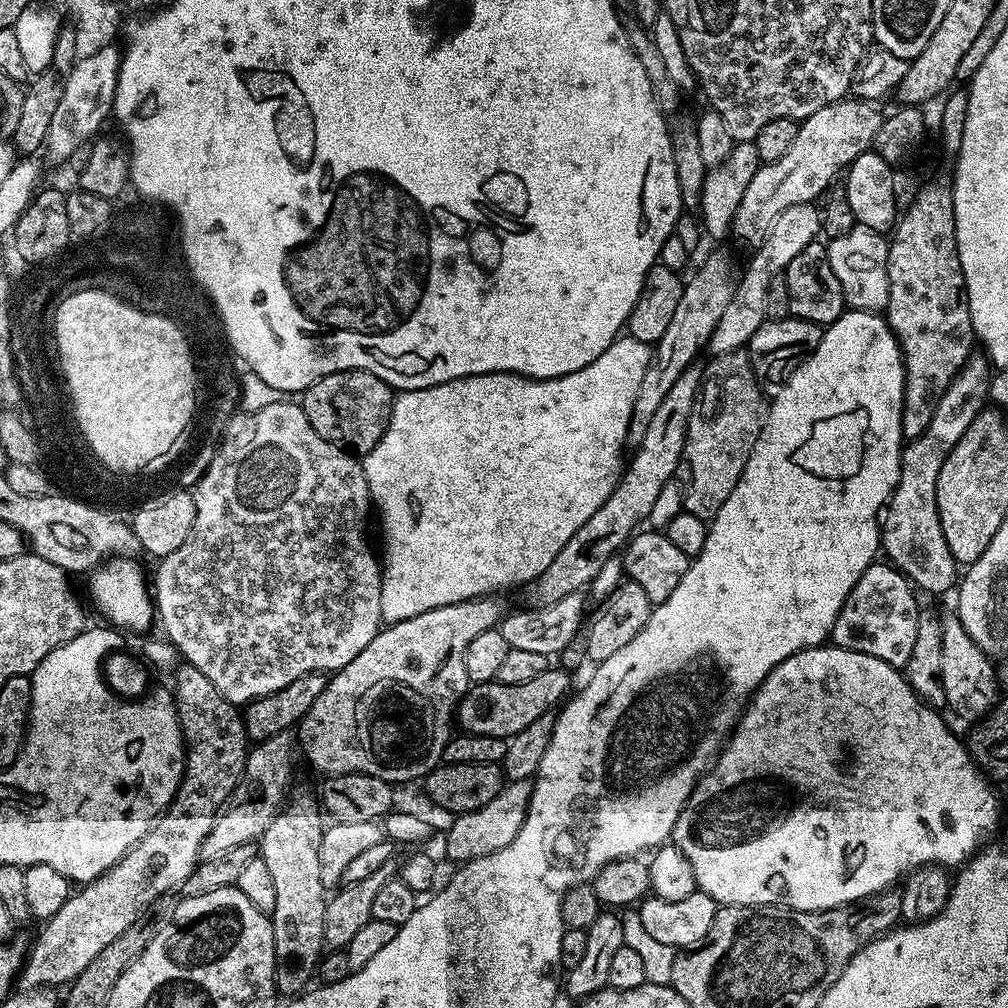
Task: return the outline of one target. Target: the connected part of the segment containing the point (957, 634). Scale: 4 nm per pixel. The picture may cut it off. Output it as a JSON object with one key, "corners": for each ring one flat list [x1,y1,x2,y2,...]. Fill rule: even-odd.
{"corners":[[943,613,942,626,942,678,943,693,947,707,953,709,962,719,971,722,983,719,999,701,1000,683,997,669,989,657,969,637,957,613]]}

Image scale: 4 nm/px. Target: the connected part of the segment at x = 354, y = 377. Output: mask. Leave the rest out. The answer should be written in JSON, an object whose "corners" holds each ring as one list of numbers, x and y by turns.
{"corners":[[350,368,347,372,335,372,323,376,302,393,302,407,310,426,316,433,356,454,367,454,382,438,392,421,394,389,382,378,364,372,360,368]]}

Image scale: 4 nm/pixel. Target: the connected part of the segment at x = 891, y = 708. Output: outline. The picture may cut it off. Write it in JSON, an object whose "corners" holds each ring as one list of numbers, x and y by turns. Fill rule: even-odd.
{"corners":[[821,646,807,648,776,664,748,701,743,716,716,757,716,763,708,769,684,803,672,831,671,843,678,845,694,866,697,889,710,894,710,898,714,898,720,906,775,904,799,912,825,912,831,908,856,906,877,892,887,892,917,868,939,866,945,870,956,870,967,864,981,847,980,839,999,826,1000,800,995,790,987,784,989,781,982,775,965,741,961,737,959,740,944,725,940,715,931,704,925,704,920,699,901,669,870,654]]}

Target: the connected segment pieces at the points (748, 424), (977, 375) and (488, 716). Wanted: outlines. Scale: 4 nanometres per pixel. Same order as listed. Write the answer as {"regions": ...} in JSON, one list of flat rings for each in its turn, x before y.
{"regions":[[[737,350,724,356,712,356,709,361,708,369,705,367,702,372,702,387,692,407,684,459,678,469,683,511,705,522,718,514,726,498,730,498,730,490,734,490,740,481,742,470,760,439,769,406,760,385,756,383,747,351]],[[987,355,969,356,942,394,934,410,934,418,930,418,930,426,926,426,918,438,905,443,900,459,898,486,888,499,882,516,882,552,883,555,888,555,885,556,887,563,908,577,921,593,952,592,958,580,958,565,950,554,950,546,946,546,946,534,942,534,942,522,938,518,936,483,942,462,946,462,950,450,958,446,958,438,966,434,970,422,974,422,974,418,989,403,988,368,990,369,990,361]],[[556,666,543,671,535,680,522,686,509,684,474,684,469,687,458,709,458,724,465,733,474,736,503,736,511,738,536,721,543,713,551,711,566,697,570,688,570,676]]]}

